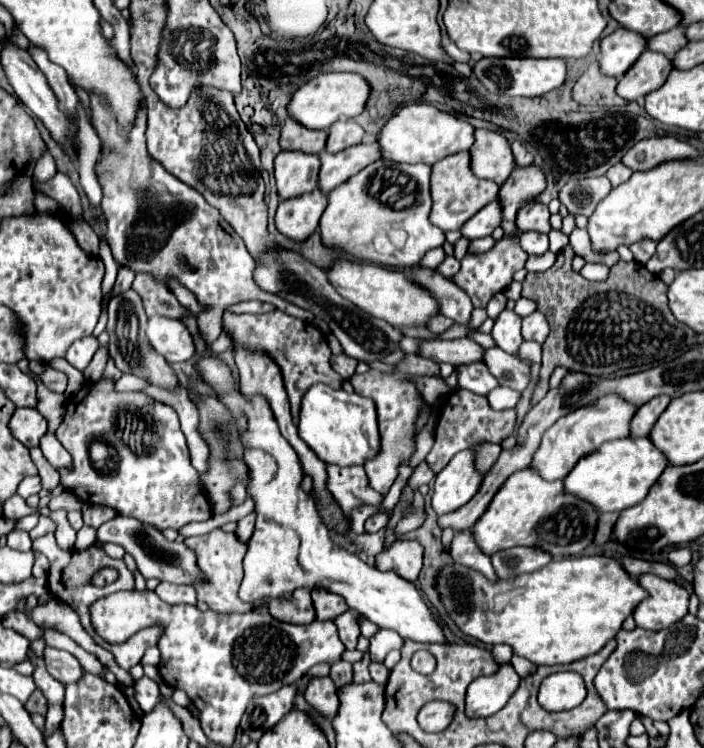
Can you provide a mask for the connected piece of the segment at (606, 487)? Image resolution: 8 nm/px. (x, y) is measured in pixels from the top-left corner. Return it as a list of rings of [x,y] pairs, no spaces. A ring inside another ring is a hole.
[[[622,438],[602,444],[600,450],[594,454],[590,452],[590,456],[582,456],[570,476],[564,478],[564,488],[572,496],[594,504],[598,512],[622,512],[638,504],[648,494],[650,486],[658,480],[666,466],[668,460],[654,444],[650,444],[648,438]]]

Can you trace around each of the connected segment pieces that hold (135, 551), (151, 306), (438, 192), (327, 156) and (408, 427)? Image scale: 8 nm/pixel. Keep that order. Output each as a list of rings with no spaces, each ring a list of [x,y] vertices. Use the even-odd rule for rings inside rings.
[[[114,516],[112,520],[104,522],[98,530],[96,530],[96,540],[98,542],[114,542],[120,544],[128,554],[134,556],[138,570],[142,572],[142,576],[148,578],[158,578],[158,580],[166,580],[172,584],[192,584],[194,580],[198,580],[198,566],[196,566],[196,554],[186,548],[180,540],[176,542],[168,542],[158,528],[142,524],[136,518],[130,516]]]
[[[148,272],[136,274],[132,288],[140,294],[148,316],[166,316],[166,318],[182,320],[184,316],[192,314],[188,308],[184,308],[178,302],[178,298],[170,292],[168,286],[158,284],[158,280],[154,280],[154,276],[150,276]]]
[[[458,152],[442,158],[432,166],[430,174],[430,196],[432,196],[432,212],[430,222],[438,228],[446,230],[460,230],[460,226],[472,218],[480,208],[484,208],[488,202],[496,200],[498,196],[498,184],[492,180],[480,180],[470,170],[470,154]]]
[[[376,142],[372,144],[356,144],[338,154],[322,152],[320,154],[320,174],[318,174],[318,188],[322,194],[328,194],[350,176],[358,174],[362,168],[372,164],[380,158],[380,148]]]
[[[368,370],[366,374],[356,374],[350,378],[350,384],[354,386],[354,392],[366,398],[372,398],[376,402],[378,410],[378,424],[380,424],[380,434],[382,434],[382,450],[374,460],[368,460],[364,464],[364,470],[368,474],[370,486],[378,490],[382,496],[390,490],[392,482],[398,476],[398,464],[408,462],[410,456],[414,454],[412,448],[412,434],[414,434],[414,420],[420,408],[420,398],[418,390],[412,382],[406,378],[398,378],[392,374],[382,374],[378,370]]]

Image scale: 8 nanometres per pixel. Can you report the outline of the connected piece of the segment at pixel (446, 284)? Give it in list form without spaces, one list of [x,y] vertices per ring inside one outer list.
[[[414,266],[412,278],[418,284],[424,284],[436,296],[436,300],[440,304],[440,312],[446,318],[450,318],[462,326],[466,326],[470,322],[470,314],[472,314],[474,306],[470,302],[468,294],[464,290],[460,290],[452,280],[440,276],[436,270],[420,268],[420,266]]]

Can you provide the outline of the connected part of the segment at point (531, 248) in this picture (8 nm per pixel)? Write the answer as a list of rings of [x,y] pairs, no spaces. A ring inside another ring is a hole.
[[[522,232],[520,246],[528,254],[544,254],[548,250],[548,234],[542,232]]]

